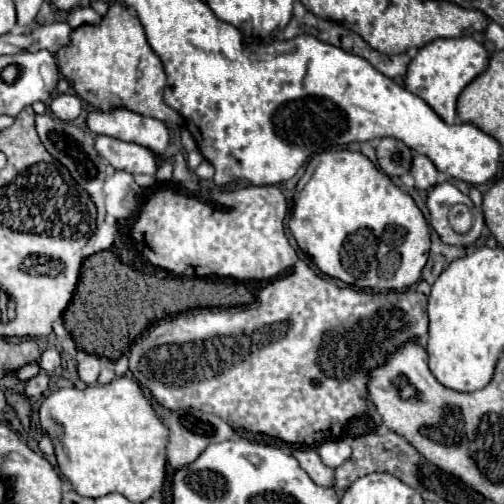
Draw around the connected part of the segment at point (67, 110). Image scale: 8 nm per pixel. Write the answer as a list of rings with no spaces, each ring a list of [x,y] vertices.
[[[58,94],[52,104],[50,104],[50,110],[54,112],[56,118],[60,120],[74,120],[80,116],[82,112],[82,102],[76,94]]]

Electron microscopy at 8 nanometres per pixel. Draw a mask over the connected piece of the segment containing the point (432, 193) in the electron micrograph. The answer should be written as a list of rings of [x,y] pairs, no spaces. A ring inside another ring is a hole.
[[[450,182],[434,184],[434,188],[428,190],[428,202],[426,204],[430,210],[430,224],[438,232],[442,242],[456,244],[456,246],[470,246],[480,238],[480,232],[484,228],[484,220],[482,220],[480,212],[476,210],[476,206],[472,204],[472,200],[466,194],[462,194],[454,184],[450,184]],[[454,204],[466,204],[476,214],[476,222],[466,234],[454,232],[452,226],[448,224],[446,214]]]

